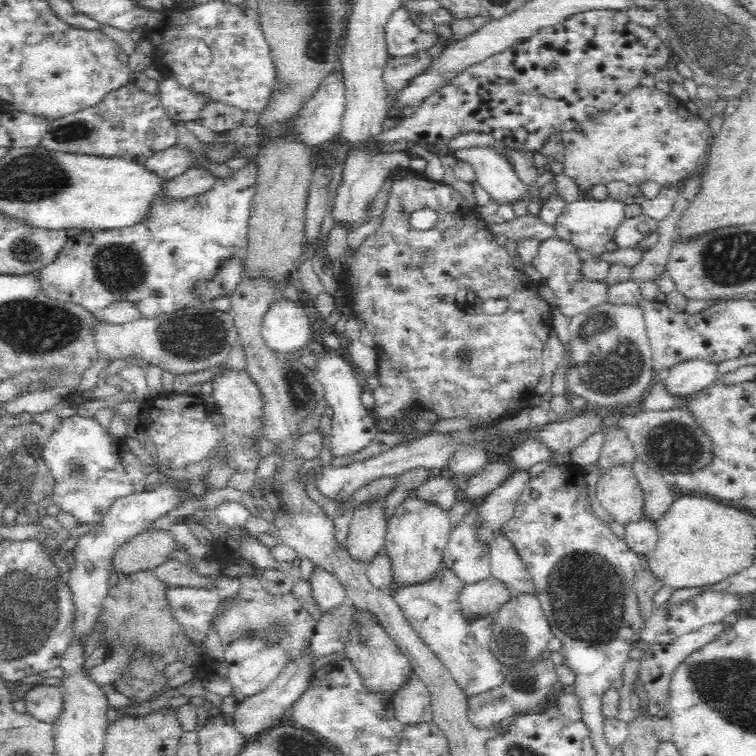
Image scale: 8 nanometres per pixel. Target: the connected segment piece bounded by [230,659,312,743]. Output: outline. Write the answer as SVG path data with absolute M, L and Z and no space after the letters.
M300 659L290 663L282 669L276 680L273 680L266 690L238 701L237 709L232 714L230 722L232 723L232 728L236 730L236 733L240 734L244 742L251 742L262 731L278 725L284 711L290 708L292 702L296 702L300 698L304 688L308 686L308 682L312 678L309 668L311 664L312 662L308 661L308 659Z

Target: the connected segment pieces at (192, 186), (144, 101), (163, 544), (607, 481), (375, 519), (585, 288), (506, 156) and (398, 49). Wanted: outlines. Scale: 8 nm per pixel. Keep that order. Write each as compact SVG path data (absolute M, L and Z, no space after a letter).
M190 170L180 173L164 184L162 194L176 201L197 197L211 189L216 177L202 170Z
M128 84L106 94L97 105L50 121L39 146L54 152L118 157L142 165L154 154L174 147L178 142L177 132L174 120L150 93Z
M143 531L118 546L110 559L110 572L116 572L118 576L130 576L140 571L150 571L163 563L174 548L174 540L166 531Z
M614 468L600 476L596 497L602 510L618 524L628 525L643 518L642 490L631 468Z
M381 504L354 512L344 546L346 555L352 561L366 566L384 551L386 527Z
M554 235L539 243L538 252L530 262L532 267L540 273L541 279L546 280L545 285L550 287L556 297L558 308L567 318L606 303L606 294L609 289L602 282L590 283L586 280L579 280L578 270L580 270L581 264L578 254L579 250L576 250L574 245L564 242Z
M466 146L466 148L449 151L457 162L465 162L472 166L477 176L477 182L487 191L492 201L496 201L498 204L515 202L526 195L527 184L518 176L511 161L511 154L516 150L506 146Z
M404 3L391 15L387 24L387 38L389 55L400 57L440 44L440 36L434 29L432 31L418 29L412 21L411 10Z

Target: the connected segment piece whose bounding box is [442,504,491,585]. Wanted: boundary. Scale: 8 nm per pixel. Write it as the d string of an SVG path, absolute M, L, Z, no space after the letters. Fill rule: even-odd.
M469 504L469 514L452 530L442 562L464 585L474 584L491 576L489 556L481 557L477 547L472 527L472 522L475 521L474 510L475 505Z

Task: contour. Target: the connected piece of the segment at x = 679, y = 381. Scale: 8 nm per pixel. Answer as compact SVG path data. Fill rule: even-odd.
M702 360L678 363L664 376L664 391L670 396L690 397L704 391L717 378L716 365Z

